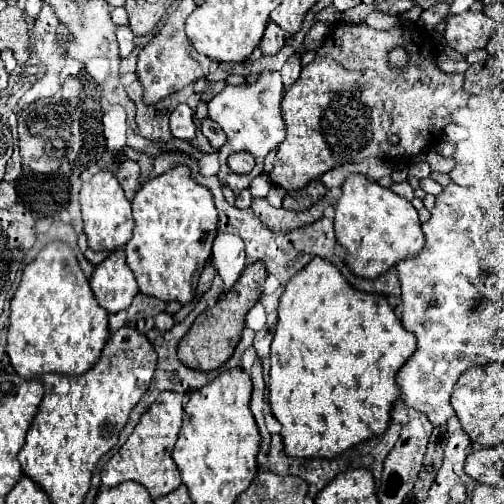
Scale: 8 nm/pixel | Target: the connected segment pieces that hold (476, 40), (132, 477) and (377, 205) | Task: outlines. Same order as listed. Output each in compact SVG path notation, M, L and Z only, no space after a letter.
M464 11L460 15L450 15L446 21L446 41L458 53L466 55L474 49L486 47L488 39L494 35L498 21L488 17L484 11Z
M176 391L160 393L160 397L150 405L150 409L140 417L140 423L136 425L128 441L104 465L102 485L114 487L122 481L136 481L142 483L152 497L162 497L178 489L182 481L180 481L180 471L172 459L172 451L182 425L182 413L184 413L182 407L184 407L182 393Z
M350 175L344 181L342 197L336 201L334 209L336 239L346 249L346 263L358 277L376 279L400 259L418 253L426 243L414 205L366 175Z

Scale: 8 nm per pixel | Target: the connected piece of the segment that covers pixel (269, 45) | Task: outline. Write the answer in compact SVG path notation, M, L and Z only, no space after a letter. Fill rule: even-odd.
M268 23L266 31L264 31L264 37L262 37L262 43L260 43L260 49L264 55L274 55L276 51L282 49L286 37L284 37L284 31L276 25L276 23Z

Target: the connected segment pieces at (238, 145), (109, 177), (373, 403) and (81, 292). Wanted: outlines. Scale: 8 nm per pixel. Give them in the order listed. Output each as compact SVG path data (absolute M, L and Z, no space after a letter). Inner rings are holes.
M264 71L258 75L256 83L252 83L252 85L248 85L248 83L226 85L218 95L214 95L212 101L208 101L208 115L224 129L224 133L228 137L226 143L218 151L220 153L218 179L220 179L220 183L230 185L234 195L240 193L240 189L246 189L252 183L252 179L262 173L266 155L286 139L286 123L284 123L282 107L280 107L282 95L284 95L284 91L282 91L280 73L278 71ZM240 151L248 151L256 159L254 169L246 175L232 173L228 169L228 163L226 163L230 155L240 153Z
M98 171L88 183L82 185L80 205L82 205L84 233L88 237L88 245L92 251L122 249L130 241L132 229L134 229L130 201L124 197L124 191L122 191L118 179L110 171Z
M314 257L304 269L300 269L286 285L286 291L280 297L280 305L278 305L278 325L276 325L276 333L272 339L272 355L270 355L270 383L268 383L268 399L270 399L270 407L272 407L272 415L280 421L282 425L282 441L284 441L284 451L292 457L324 457L324 459L332 459L334 455L346 451L352 445L358 445L362 441L366 441L372 435L382 435L382 431L386 431L388 423L390 423L390 409L394 405L394 401L398 399L398 385L394 381L398 369L404 365L404 361L408 361L408 357L414 353L416 349L416 337L412 333L408 333L400 319L394 313L394 307L388 305L386 297L380 293L364 293L358 291L354 287L350 287L350 283L342 277L342 273L336 269L336 265L332 265L330 261L322 259L322 257Z
M66 241L48 243L36 255L36 259L26 265L22 273L22 281L10 301L6 353L10 357L12 367L16 369L16 373L22 373L24 379L40 379L44 373L50 373L50 371L56 371L62 375L82 375L98 361L108 335L110 335L108 311L98 305L72 247Z

